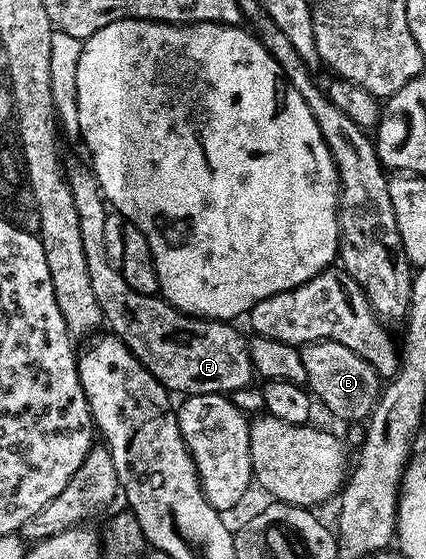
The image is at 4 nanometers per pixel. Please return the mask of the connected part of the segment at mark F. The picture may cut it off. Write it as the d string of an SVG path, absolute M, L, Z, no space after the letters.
M88 165L68 167L68 180L71 194L75 198L76 211L79 212L80 235L83 236L84 255L87 258L88 275L91 276L92 291L101 309L101 317L108 329L124 342L133 355L159 379L166 390L178 395L191 394L224 394L232 395L232 390L241 390L249 381L254 381L253 365L249 355L249 344L246 335L236 330L236 325L229 322L214 322L207 318L194 318L174 308L170 302L157 294L135 292L127 280L123 280L120 269L111 267L107 261L104 246L103 224L107 224L107 203L97 184L97 177Z

